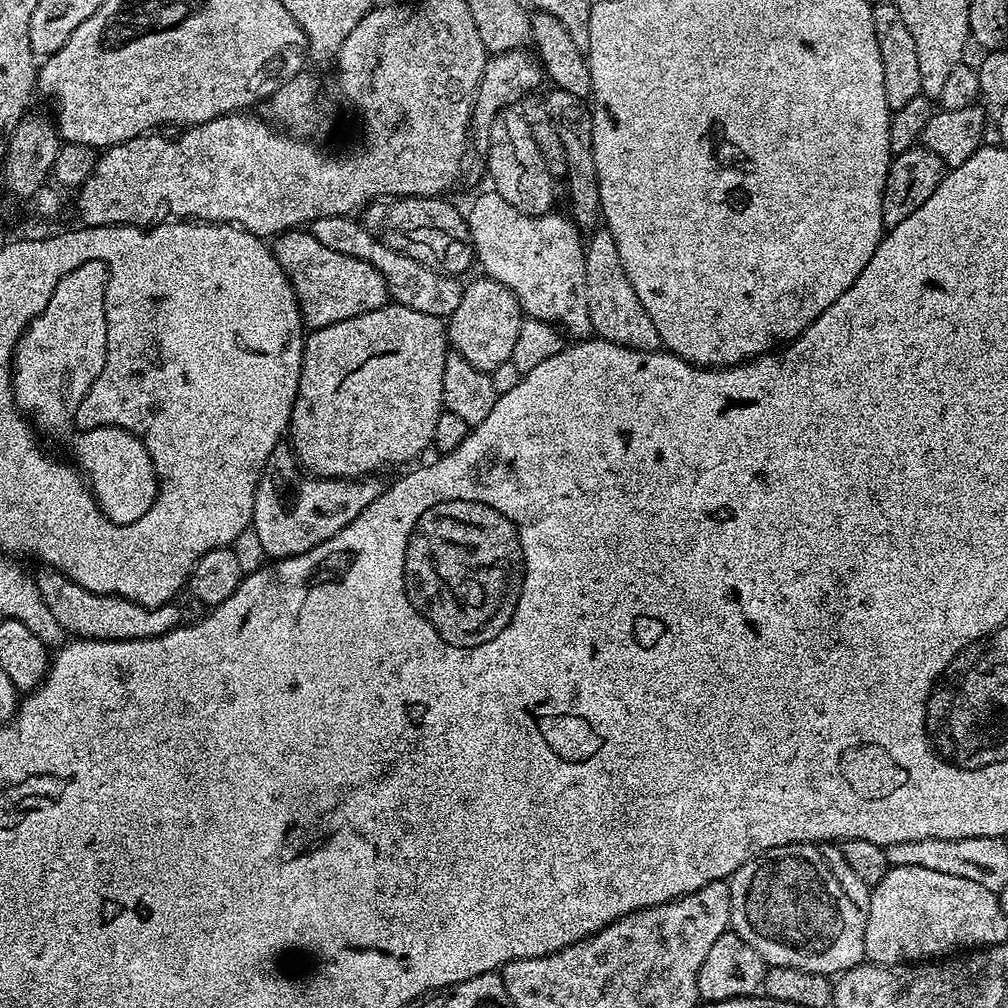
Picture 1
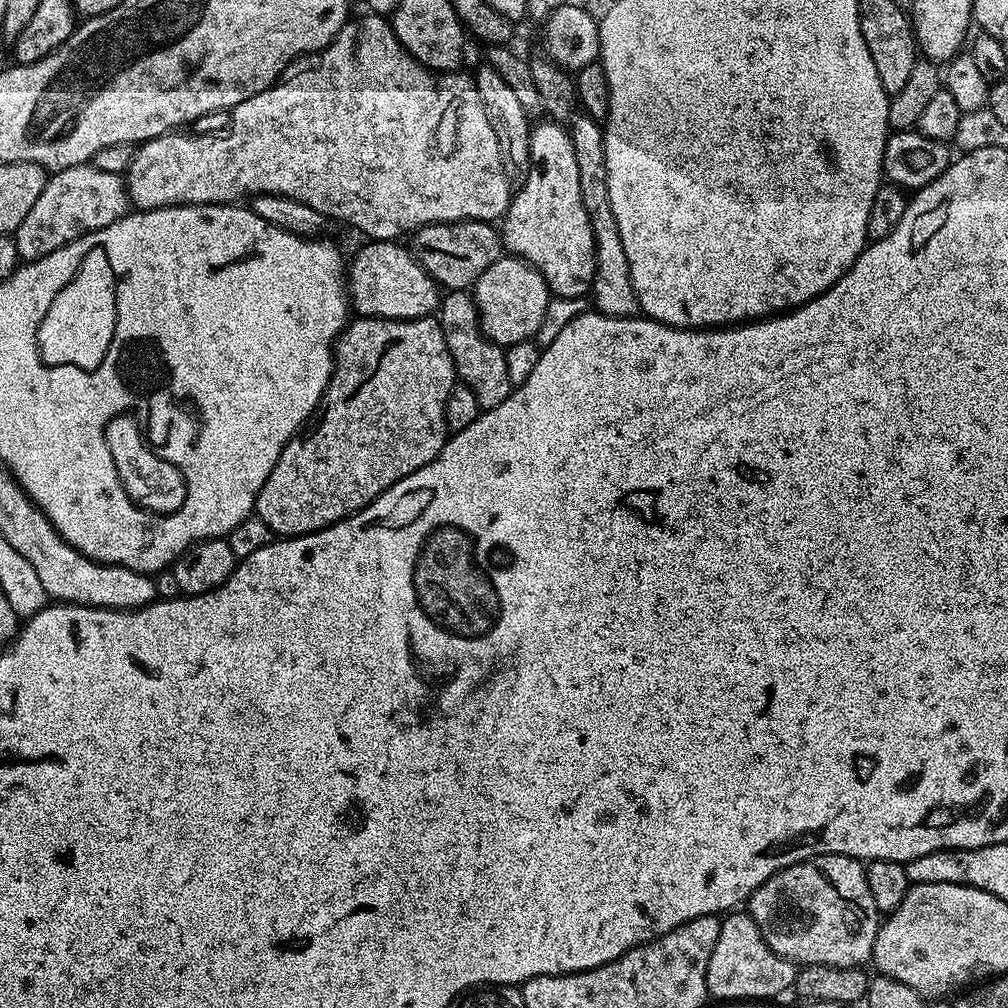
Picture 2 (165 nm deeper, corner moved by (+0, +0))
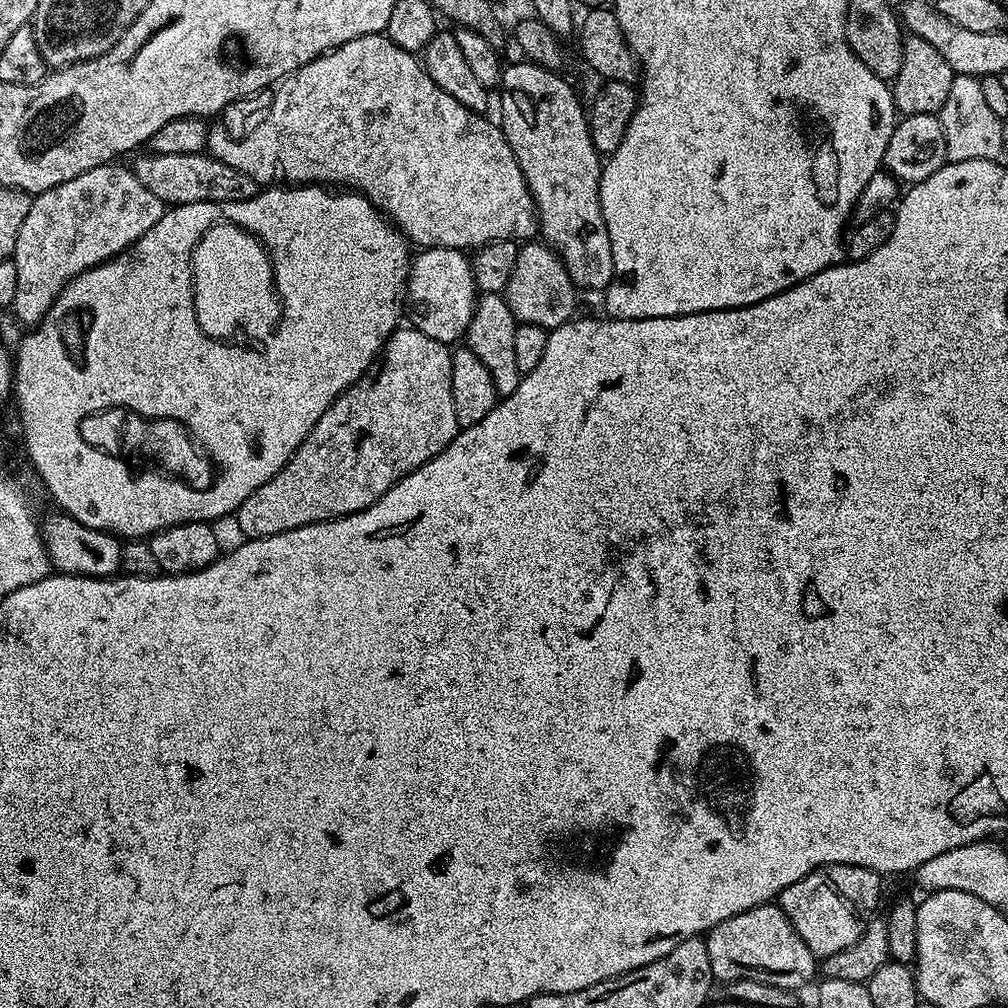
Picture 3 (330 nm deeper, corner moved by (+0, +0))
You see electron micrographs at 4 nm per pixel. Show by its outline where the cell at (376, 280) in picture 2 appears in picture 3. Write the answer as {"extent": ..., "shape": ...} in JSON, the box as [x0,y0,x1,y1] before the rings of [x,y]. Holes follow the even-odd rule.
{"extent":[406,248,478,346],"shape":[[[426,248],[417,251],[411,257],[410,271],[406,281],[406,316],[410,319],[411,327],[416,328],[426,338],[434,338],[438,342],[452,346],[465,339],[470,318],[476,309],[476,297],[478,289],[476,279],[472,273],[471,259],[458,248]]]}

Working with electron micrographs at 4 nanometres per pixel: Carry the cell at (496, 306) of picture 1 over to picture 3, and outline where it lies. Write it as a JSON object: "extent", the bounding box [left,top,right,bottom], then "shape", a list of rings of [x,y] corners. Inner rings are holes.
{"extent":[502,242,578,330],"shape":[[[543,242],[520,244],[518,262],[514,262],[514,274],[510,274],[510,282],[502,295],[517,321],[522,324],[533,324],[551,330],[562,326],[577,315],[578,289],[572,280],[572,275],[560,261],[560,257]]]}

